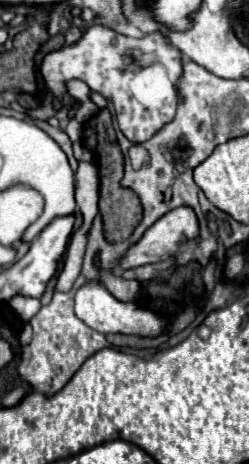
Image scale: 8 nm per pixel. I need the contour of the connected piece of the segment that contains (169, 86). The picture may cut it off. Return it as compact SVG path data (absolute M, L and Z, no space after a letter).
M96 23L84 29L76 43L48 53L40 63L44 93L52 97L52 107L56 111L80 105L80 101L66 89L68 81L80 79L90 87L90 91L112 101L120 131L132 143L146 143L156 135L156 131L160 131L160 127L164 127L164 123L172 121L172 115L176 115L176 107L180 105L176 91L180 71L182 51L160 31L144 37L128 37Z

